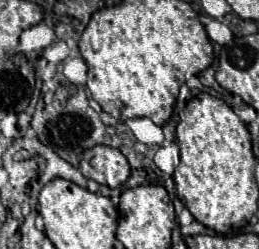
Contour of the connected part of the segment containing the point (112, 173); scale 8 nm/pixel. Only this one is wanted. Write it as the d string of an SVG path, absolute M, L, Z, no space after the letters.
M95 145L83 153L79 163L79 171L101 185L109 185L111 189L123 185L129 177L129 163L125 155L107 145Z

